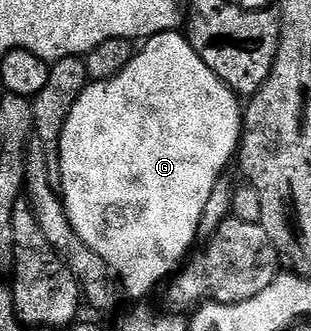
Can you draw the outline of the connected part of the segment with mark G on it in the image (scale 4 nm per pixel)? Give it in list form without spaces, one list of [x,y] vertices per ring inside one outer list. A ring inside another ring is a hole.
[[[174,30],[151,36],[144,41],[142,48],[145,49],[142,52],[140,49],[134,55],[127,70],[123,70],[123,74],[110,80],[99,80],[87,85],[83,94],[75,102],[67,118],[67,126],[63,126],[63,134],[59,141],[61,147],[59,191],[65,201],[67,214],[71,218],[71,226],[75,226],[75,234],[79,234],[79,238],[83,238],[83,242],[87,242],[87,246],[91,246],[91,250],[95,250],[95,254],[99,254],[99,258],[107,262],[107,266],[119,281],[124,295],[126,292],[133,300],[141,300],[144,296],[151,295],[156,290],[157,284],[164,285],[182,267],[186,257],[194,251],[199,240],[200,220],[207,207],[207,200],[215,189],[217,180],[226,171],[224,168],[232,160],[234,163],[241,147],[243,131],[243,104],[237,93],[232,92],[216,74],[209,71],[207,62],[199,58],[199,54],[189,45],[188,39],[180,31]]]

